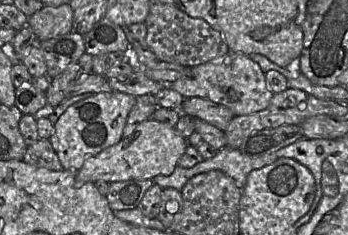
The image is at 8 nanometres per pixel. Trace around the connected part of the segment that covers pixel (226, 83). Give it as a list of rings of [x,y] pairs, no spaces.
[[[228,53],[219,60],[191,67],[174,82],[164,84],[184,98],[200,97],[228,107],[234,116],[252,114],[268,107],[273,93],[267,88],[265,73],[260,66],[242,53]]]

